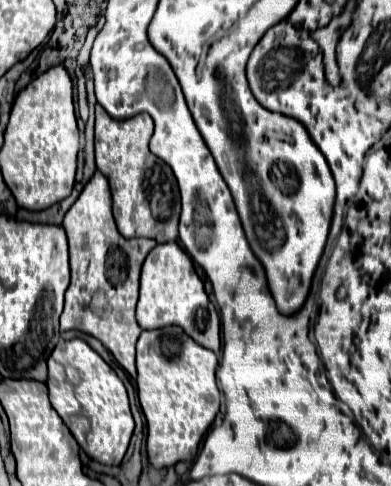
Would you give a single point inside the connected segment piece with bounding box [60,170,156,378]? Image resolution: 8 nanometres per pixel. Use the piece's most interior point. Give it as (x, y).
(101, 299)

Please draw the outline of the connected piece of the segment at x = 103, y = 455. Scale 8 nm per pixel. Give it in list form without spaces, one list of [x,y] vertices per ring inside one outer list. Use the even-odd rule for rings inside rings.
[[[60,340],[48,358],[48,392],[54,410],[74,434],[84,452],[108,466],[118,466],[134,432],[128,394],[116,372],[84,342]]]

